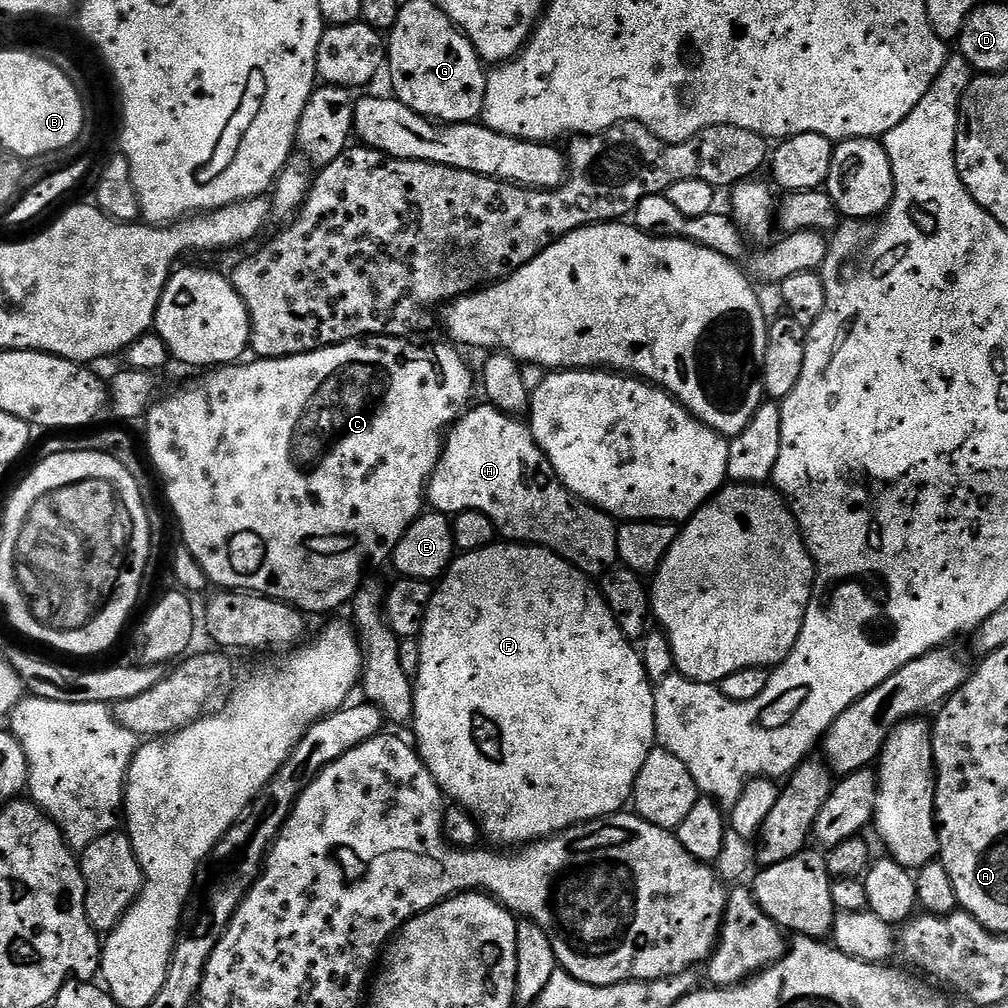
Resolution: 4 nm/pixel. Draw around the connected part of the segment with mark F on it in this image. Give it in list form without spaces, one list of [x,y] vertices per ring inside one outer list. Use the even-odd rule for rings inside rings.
[[[497,542],[477,552],[457,555],[432,593],[424,628],[418,637],[421,662],[414,675],[410,731],[416,735],[414,747],[440,791],[449,801],[471,814],[481,833],[496,843],[493,845],[527,846],[557,832],[565,832],[576,824],[617,815],[623,809],[620,807],[631,801],[638,774],[653,748],[657,747],[653,681],[648,681],[648,672],[639,654],[632,649],[635,648],[633,641],[618,630],[618,622],[614,622],[614,614],[610,614],[599,587],[595,583],[588,584],[588,580],[580,569],[549,548],[527,542]]]

